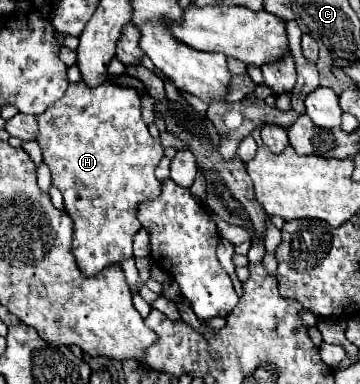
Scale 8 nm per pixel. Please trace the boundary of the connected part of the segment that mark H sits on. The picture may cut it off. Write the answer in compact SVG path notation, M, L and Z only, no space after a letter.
M84 82L68 84L66 94L64 94L56 104L48 106L46 112L42 112L42 114L38 116L38 144L40 144L42 152L44 152L44 164L46 164L46 166L50 168L50 172L52 172L52 184L62 192L64 204L66 204L66 212L68 212L68 216L70 216L72 222L74 222L72 254L74 254L74 258L76 258L76 264L78 264L80 272L82 272L84 276L94 276L94 274L98 274L102 268L106 268L106 266L110 266L110 264L122 264L124 260L134 258L134 254L132 254L132 240L134 240L134 234L142 228L142 224L140 224L136 212L138 212L138 206L140 206L144 200L154 200L154 198L160 196L162 182L154 176L154 170L156 170L160 158L164 156L164 148L160 146L160 142L152 140L152 136L150 136L150 132L148 132L148 126L146 126L144 120L142 120L142 106L140 106L140 96L136 94L136 90L132 90L132 88L122 88L122 86L114 84L114 82L104 82L104 84L96 86L96 88L90 88L90 86L86 86Z

